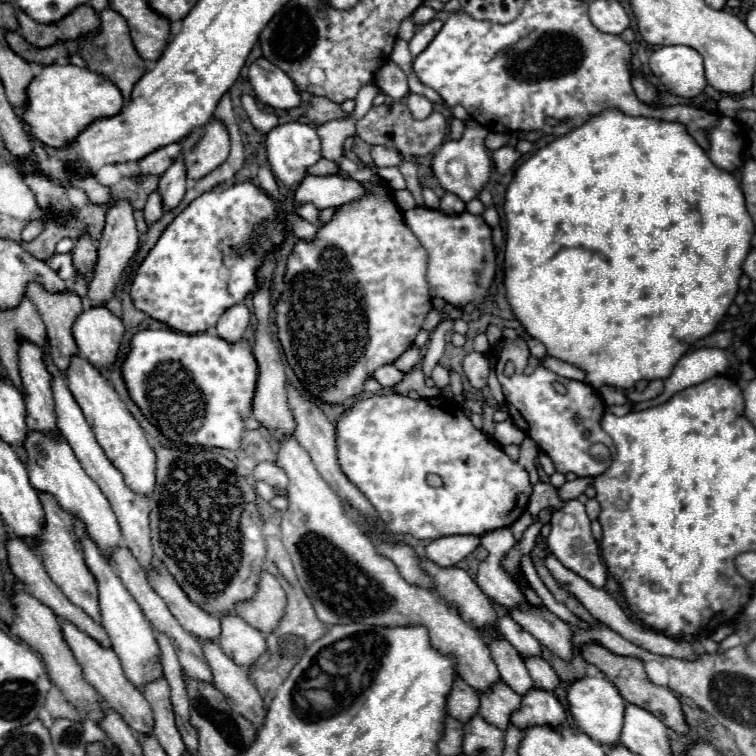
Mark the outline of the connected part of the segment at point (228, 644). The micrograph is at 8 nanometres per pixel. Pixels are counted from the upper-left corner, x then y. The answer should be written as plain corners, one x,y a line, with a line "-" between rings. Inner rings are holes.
224,614
220,616
220,624
222,632
216,642
238,666
250,666
266,650
264,634
246,624
240,616

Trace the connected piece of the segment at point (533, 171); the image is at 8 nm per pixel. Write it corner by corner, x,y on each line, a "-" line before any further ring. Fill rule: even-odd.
614,108
592,116
584,126
572,130
562,138
556,138
554,142
532,154
516,170
514,180
508,186
504,214
508,224
504,286
514,316
532,338
540,340
546,346
548,356
564,360
568,364
576,364
576,368
584,368
584,382
596,390
600,386
630,390
638,380
668,378
674,364
690,350
690,346
712,334
718,322
727,314
738,292
742,262
750,250
750,240
754,236
754,224
750,214
746,212
744,196
736,178
730,172
716,168
682,124
652,118
632,118

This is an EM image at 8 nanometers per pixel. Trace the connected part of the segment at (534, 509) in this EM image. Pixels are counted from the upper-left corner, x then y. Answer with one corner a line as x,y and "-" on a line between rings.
538,482
534,486
534,492
530,496
530,506
528,506
528,512
532,516
536,516
540,510
544,508
562,508
564,504
560,504
560,497
557,494
557,489
550,484
544,484
544,482

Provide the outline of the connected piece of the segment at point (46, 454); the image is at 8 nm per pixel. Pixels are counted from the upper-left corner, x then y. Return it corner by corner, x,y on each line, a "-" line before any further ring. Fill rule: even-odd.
30,430
26,434
26,440
24,440
22,448
26,452
26,468
28,468
30,484
36,490
54,494
56,500
58,500
58,504
66,512
70,512
76,518
80,518
82,522
86,522
88,536
92,540
96,540
96,544
100,546
100,550
106,556
110,556
112,548
116,548
120,544
120,538
122,538
116,514
112,512
110,502
102,494
102,490
98,488
98,484
80,466
80,462
74,456
74,452
72,452
70,444
66,442
66,438
60,436
60,434
54,434
54,432
36,432
36,430

